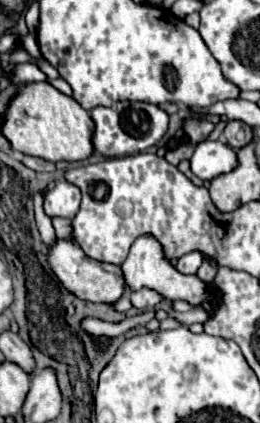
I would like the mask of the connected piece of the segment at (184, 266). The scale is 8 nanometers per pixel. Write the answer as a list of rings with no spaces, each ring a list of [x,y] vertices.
[[[190,252],[190,254],[186,254],[186,256],[182,256],[180,260],[178,260],[178,272],[182,272],[182,274],[196,274],[196,270],[200,268],[200,264],[202,264],[202,254],[194,254],[194,252]]]

